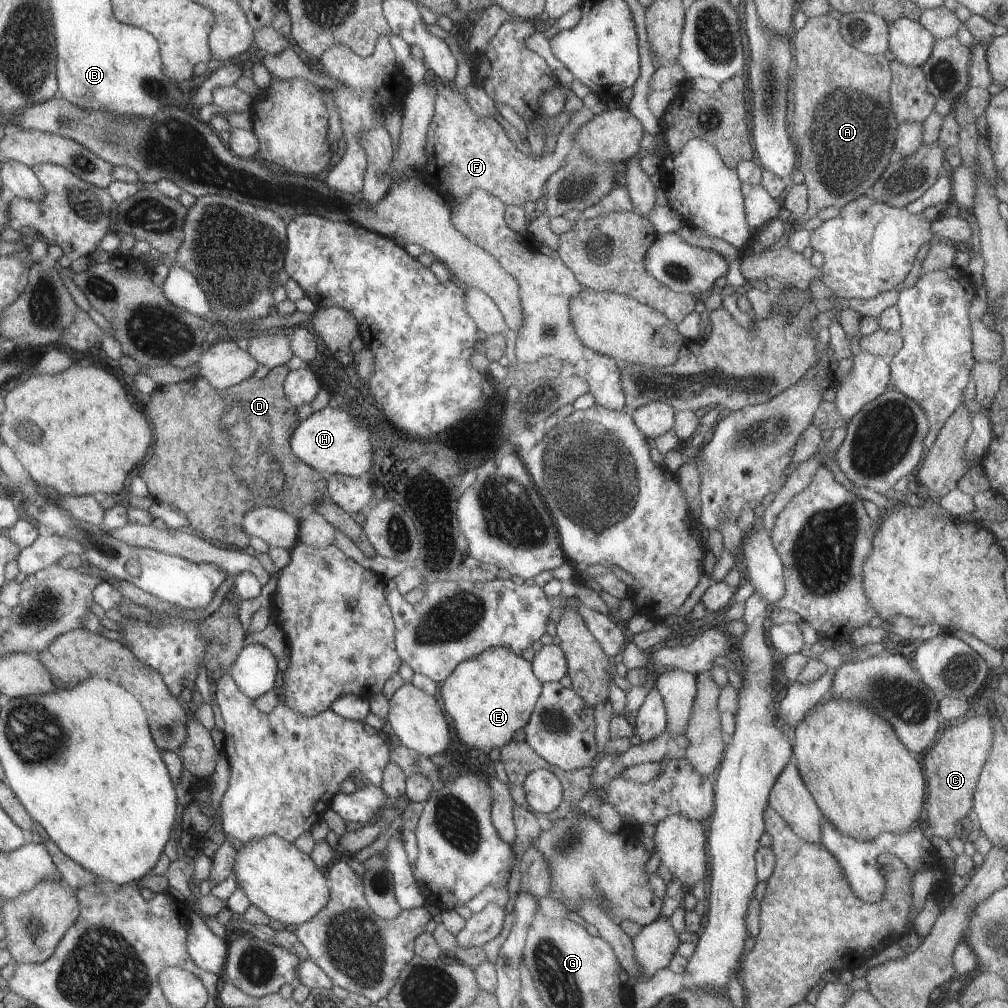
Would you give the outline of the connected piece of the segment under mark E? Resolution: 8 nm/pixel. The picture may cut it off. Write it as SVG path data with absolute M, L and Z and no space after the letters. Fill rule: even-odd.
M554 645L542 646L532 663L510 648L500 646L484 650L476 658L462 662L451 677L444 680L440 696L444 712L452 718L458 738L466 746L490 753L511 742L519 728L525 728L540 697L543 684L559 682L567 674L564 652Z

